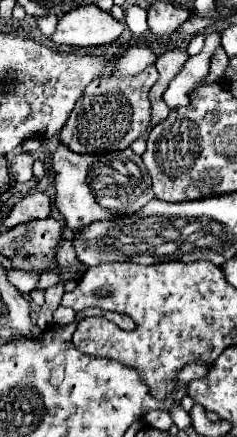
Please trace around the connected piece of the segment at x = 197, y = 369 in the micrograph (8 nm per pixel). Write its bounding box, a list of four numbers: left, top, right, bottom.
[182,363,210,383]

